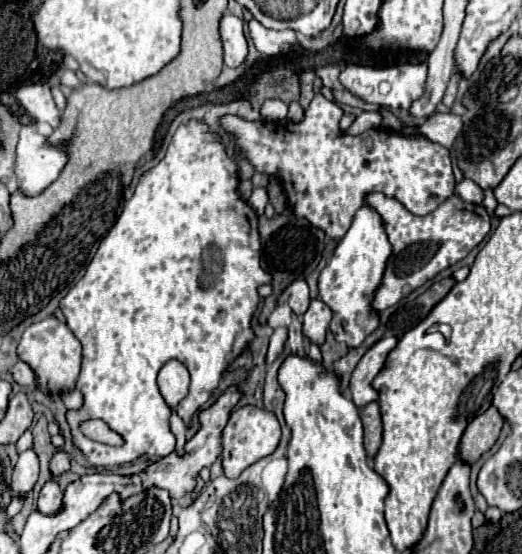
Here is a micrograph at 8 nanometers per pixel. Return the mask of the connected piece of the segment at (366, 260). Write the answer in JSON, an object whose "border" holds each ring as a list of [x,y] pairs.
{"border":[[[368,205],[358,209],[348,233],[338,241],[330,263],[322,269],[318,279],[320,299],[332,309],[330,331],[336,341],[348,347],[358,347],[372,331],[378,329],[378,311],[372,307],[372,298],[382,285],[382,273],[392,253],[382,217]]]}

